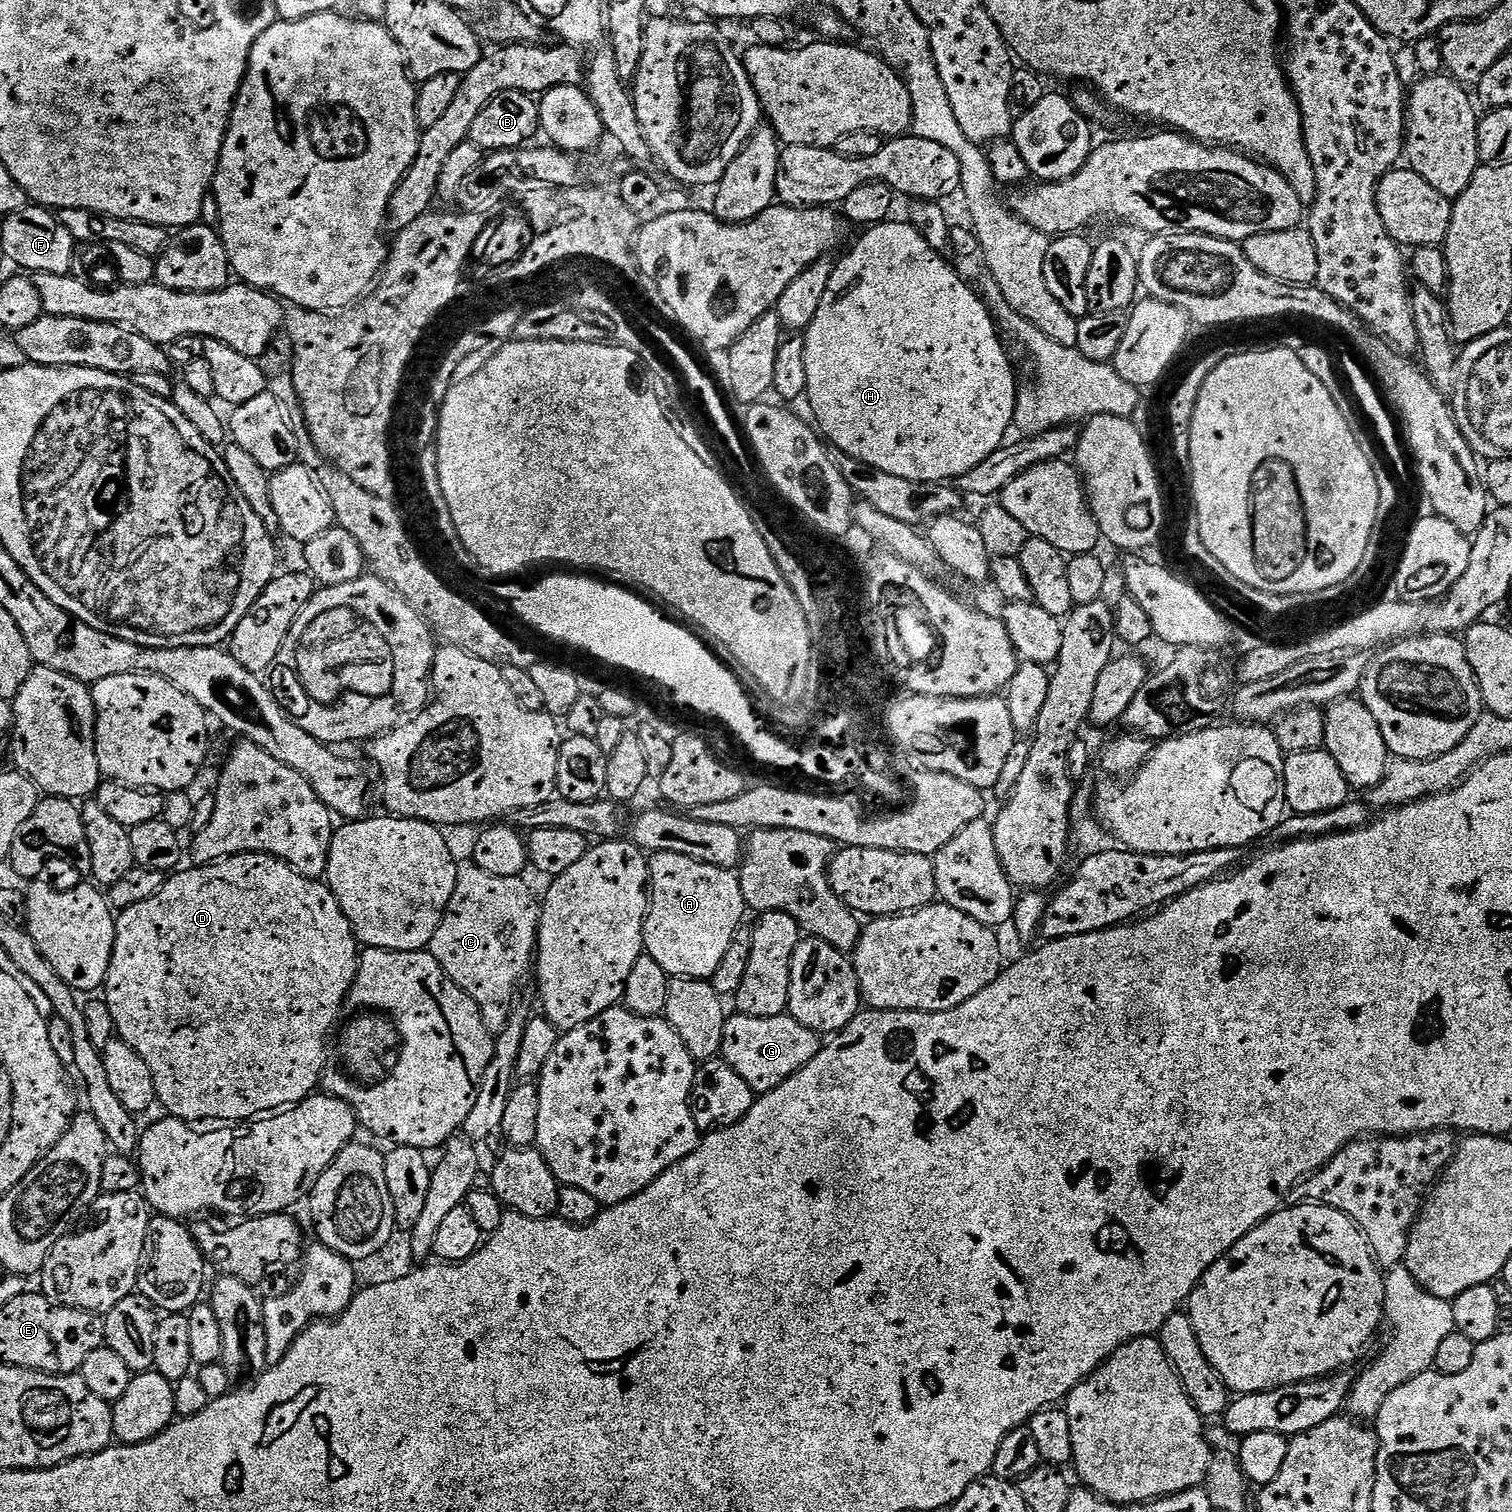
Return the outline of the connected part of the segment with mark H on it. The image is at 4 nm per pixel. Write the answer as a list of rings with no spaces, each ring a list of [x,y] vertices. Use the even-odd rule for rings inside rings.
[[[885,222],[883,224],[874,224],[867,229],[868,232],[844,257],[839,261],[835,261],[835,268],[830,274],[829,285],[826,286],[826,294],[822,296],[822,302],[819,303],[818,312],[814,315],[814,320],[810,322],[807,331],[803,333],[804,345],[806,346],[806,401],[812,407],[811,419],[814,421],[815,427],[822,433],[823,439],[829,445],[838,450],[842,450],[846,454],[850,454],[850,458],[854,458],[863,467],[877,468],[878,470],[886,470],[886,474],[894,474],[894,478],[906,478],[910,482],[922,482],[923,484],[939,484],[945,482],[959,481],[960,476],[966,474],[968,470],[974,470],[974,466],[978,466],[980,462],[986,462],[986,458],[990,458],[990,454],[994,454],[994,450],[998,450],[1009,439],[1008,430],[1013,427],[1015,418],[1015,404],[1018,393],[1018,385],[1016,386],[1016,372],[1012,369],[1012,364],[1008,361],[1008,352],[1004,349],[1001,333],[998,331],[997,323],[994,321],[992,314],[989,312],[984,301],[981,299],[979,291],[975,287],[972,288],[967,279],[956,272],[953,265],[949,263],[945,257],[930,248],[929,242],[926,242],[924,232],[916,229],[912,224],[892,224],[893,222]]]

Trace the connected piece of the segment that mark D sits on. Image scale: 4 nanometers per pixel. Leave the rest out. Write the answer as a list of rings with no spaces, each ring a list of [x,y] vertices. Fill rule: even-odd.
[[[247,852],[232,856],[229,860],[219,860],[217,864],[186,868],[171,873],[165,879],[162,890],[154,894],[154,898],[138,902],[138,906],[125,908],[116,916],[114,950],[110,958],[108,977],[105,978],[102,989],[102,999],[110,1006],[110,1014],[116,1023],[116,1036],[126,1041],[134,1050],[138,1050],[146,1066],[150,1066],[156,1099],[159,1107],[162,1106],[168,1111],[165,1113],[169,1117],[185,1122],[248,1122],[261,1114],[272,1114],[300,1104],[313,1095],[321,1083],[330,1037],[341,1019],[344,1000],[354,986],[354,978],[358,974],[361,949],[358,947],[354,930],[338,898],[323,879],[306,878],[298,874],[298,870],[294,870],[292,865],[276,856],[265,852]]]

